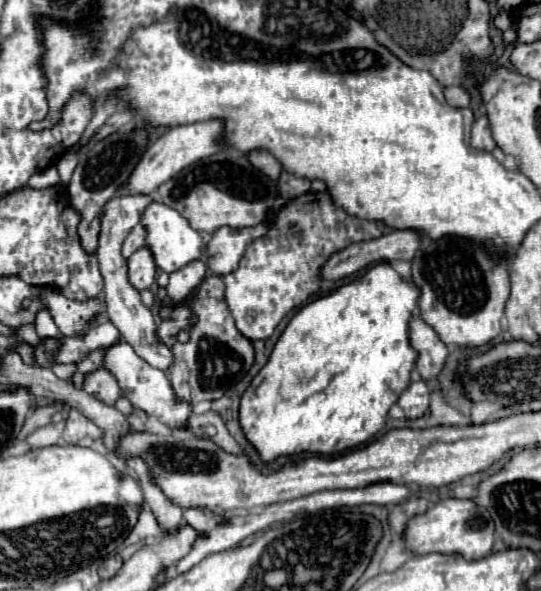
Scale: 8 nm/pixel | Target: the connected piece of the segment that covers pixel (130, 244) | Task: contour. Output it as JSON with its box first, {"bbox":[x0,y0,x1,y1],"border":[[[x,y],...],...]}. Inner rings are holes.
{"bbox":[122,224,146,258],"border":[[[138,224],[138,226],[134,226],[134,230],[130,232],[130,236],[124,240],[124,246],[122,246],[122,254],[124,254],[124,258],[128,258],[134,250],[142,248],[144,242],[146,242],[146,226]]]}

